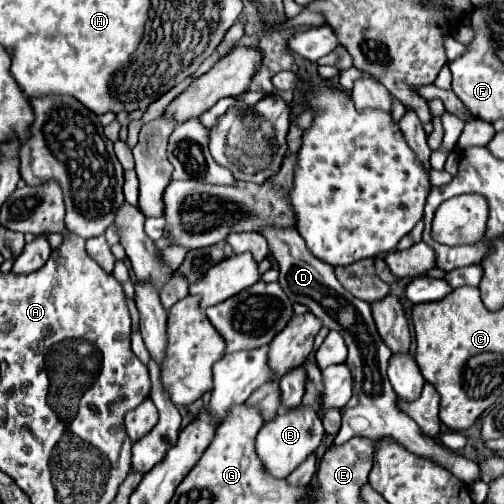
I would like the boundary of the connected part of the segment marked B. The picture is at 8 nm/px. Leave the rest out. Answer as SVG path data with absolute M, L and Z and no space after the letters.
M301 406L295 410L279 412L275 420L267 422L257 434L255 450L257 450L257 456L265 472L271 474L271 478L287 478L299 464L303 464L303 460L307 460L309 454L317 450L323 434L325 430L323 430L323 424L317 412L313 412L313 408L309 406Z

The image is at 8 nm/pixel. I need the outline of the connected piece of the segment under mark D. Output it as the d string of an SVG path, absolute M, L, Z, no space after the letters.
M269 226L263 230L263 236L269 242L271 256L279 264L279 274L281 274L279 284L283 292L289 296L289 300L307 306L323 322L323 326L327 326L329 330L337 330L345 338L345 344L349 348L347 366L353 376L353 396L347 402L347 406L341 408L341 430L335 436L333 446L341 446L355 436L363 436L369 440L391 436L399 444L403 444L407 450L419 456L429 456L431 460L437 460L447 470L451 470L459 480L463 480L465 484L471 484L479 476L479 466L467 460L465 456L449 452L443 446L439 446L433 438L421 432L415 420L411 420L403 410L397 408L397 396L387 378L387 366L393 354L383 344L375 328L371 306L351 296L351 292L347 292L339 284L335 270L311 254L311 250L305 246L305 240L299 236L297 230L291 230L291 228L281 230L281 228Z

